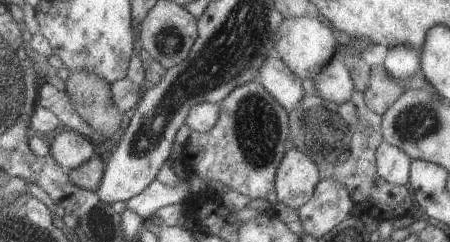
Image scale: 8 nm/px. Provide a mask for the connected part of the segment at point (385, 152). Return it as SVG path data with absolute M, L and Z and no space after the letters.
M379 143L375 149L376 173L388 183L407 186L410 158L398 148Z

